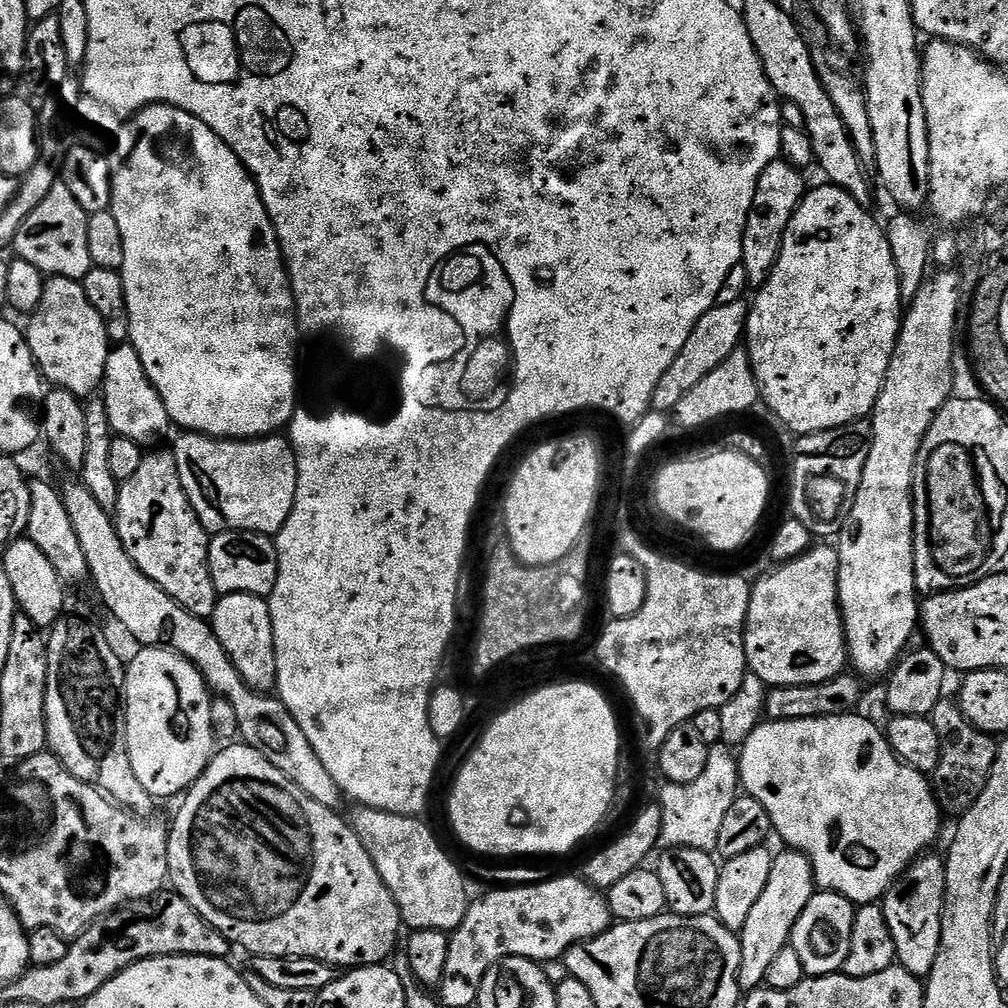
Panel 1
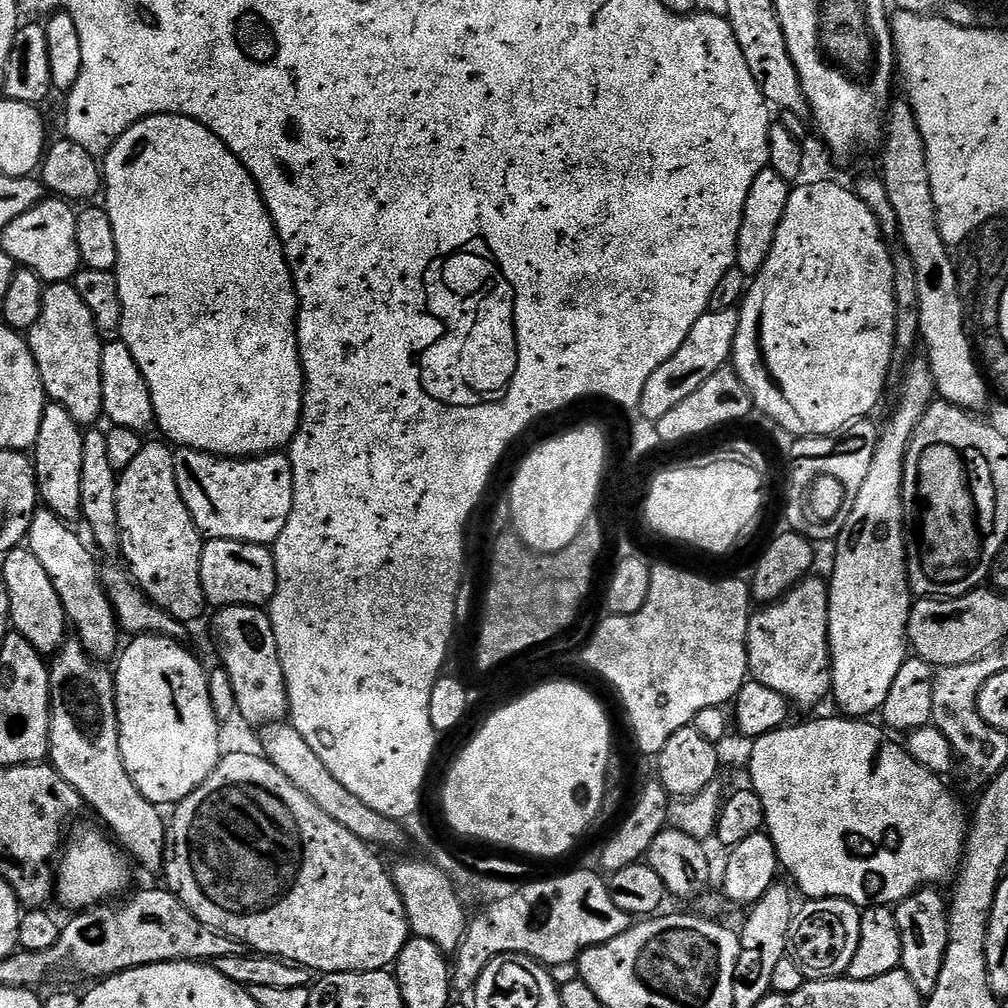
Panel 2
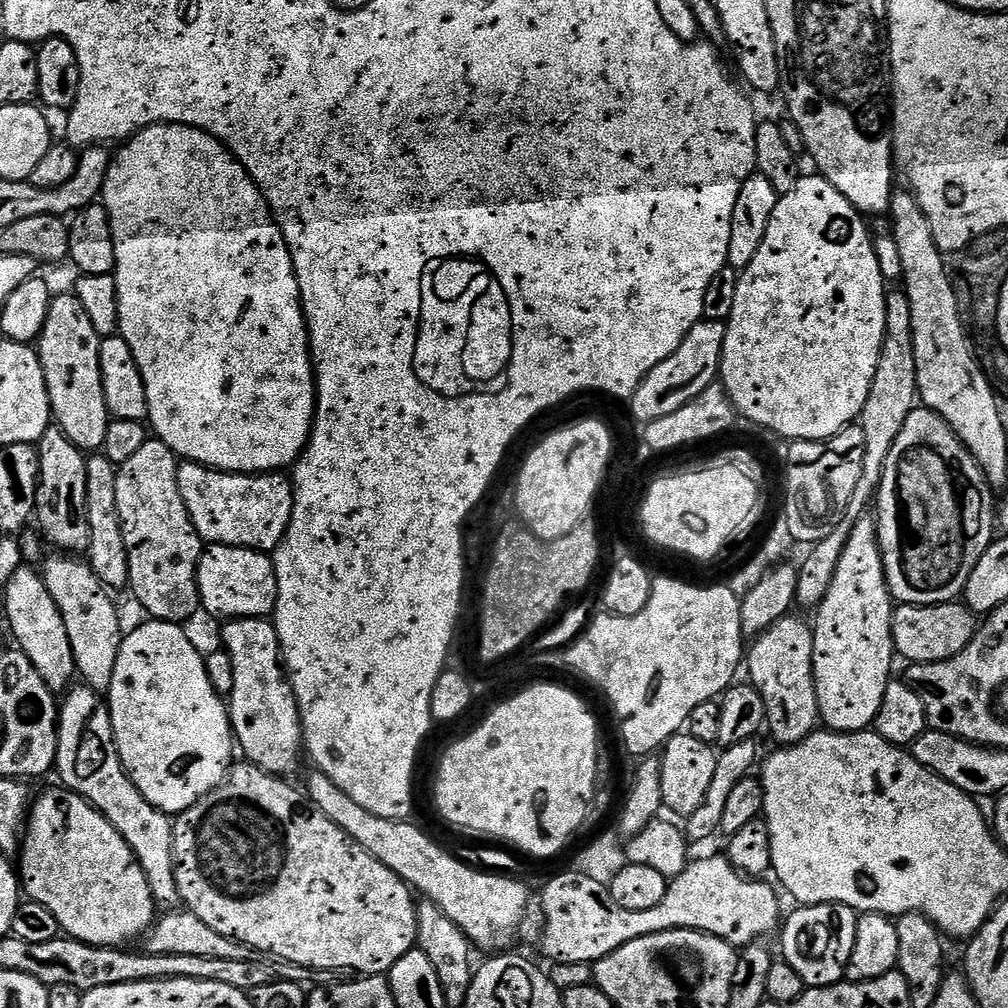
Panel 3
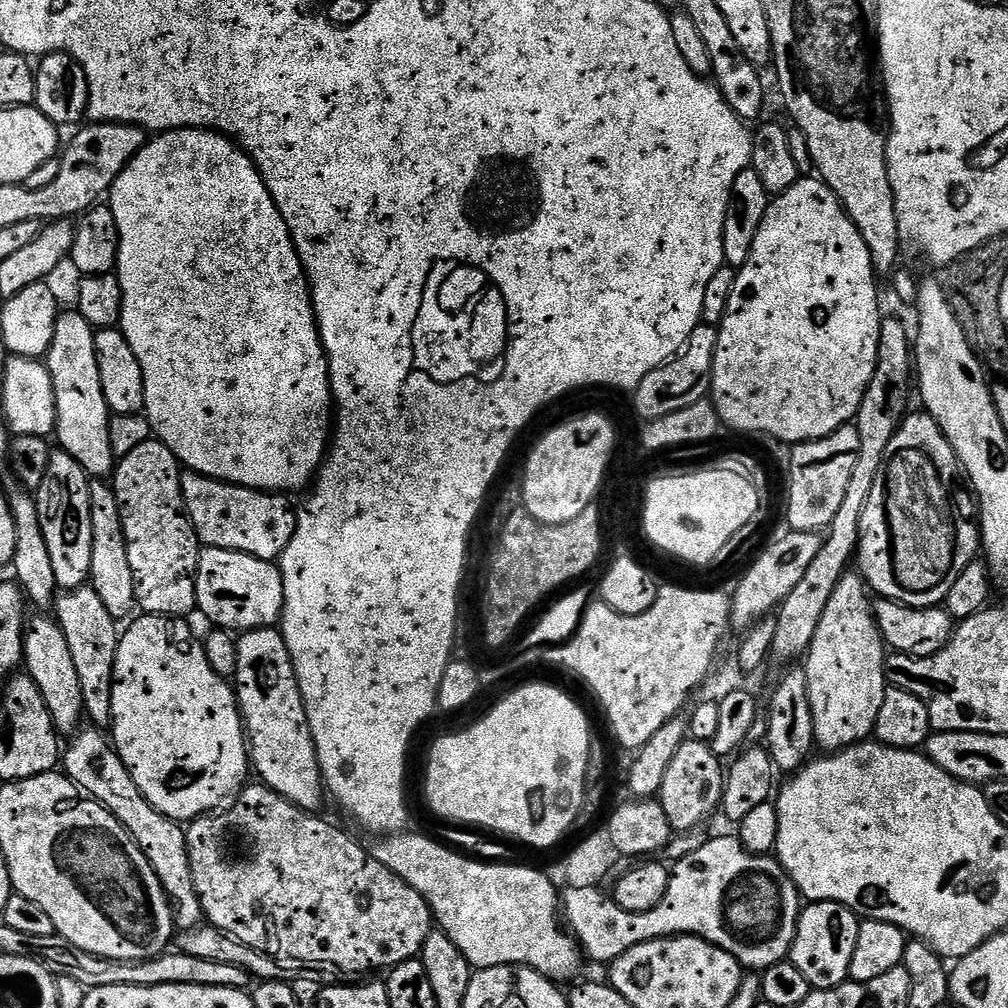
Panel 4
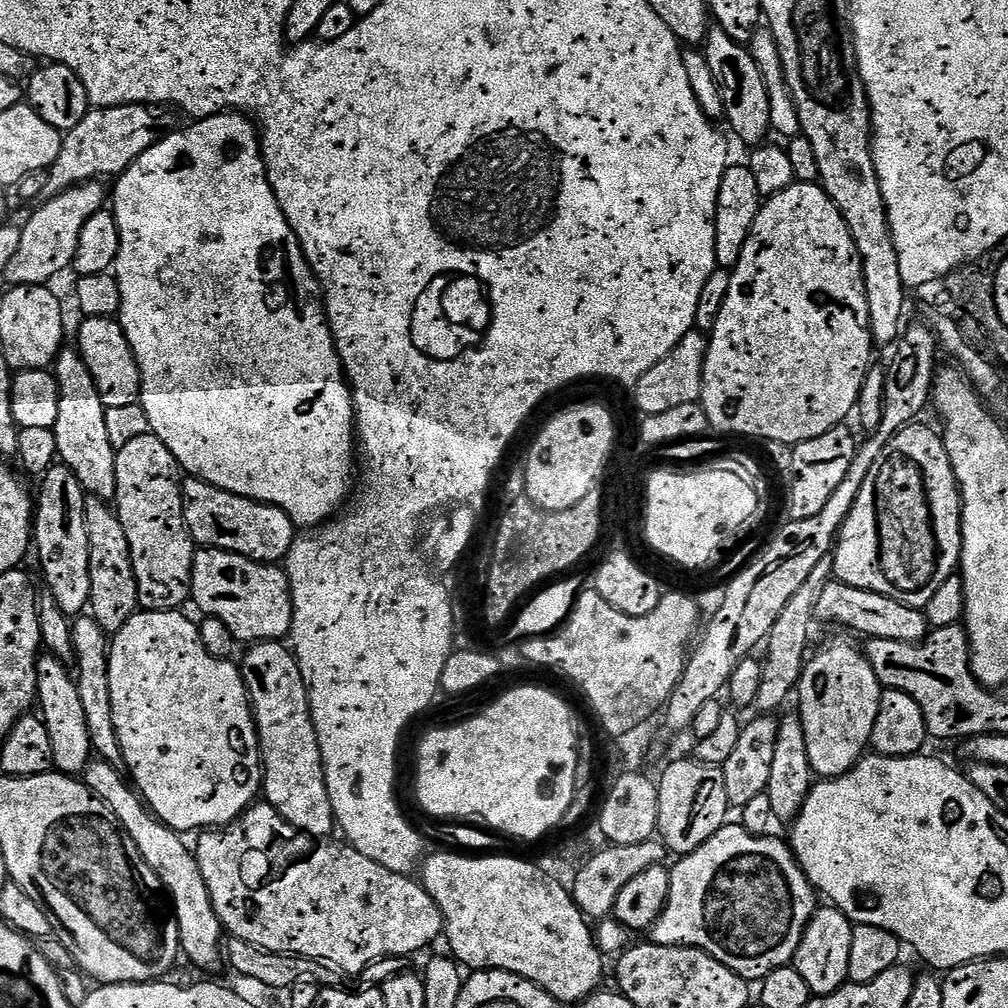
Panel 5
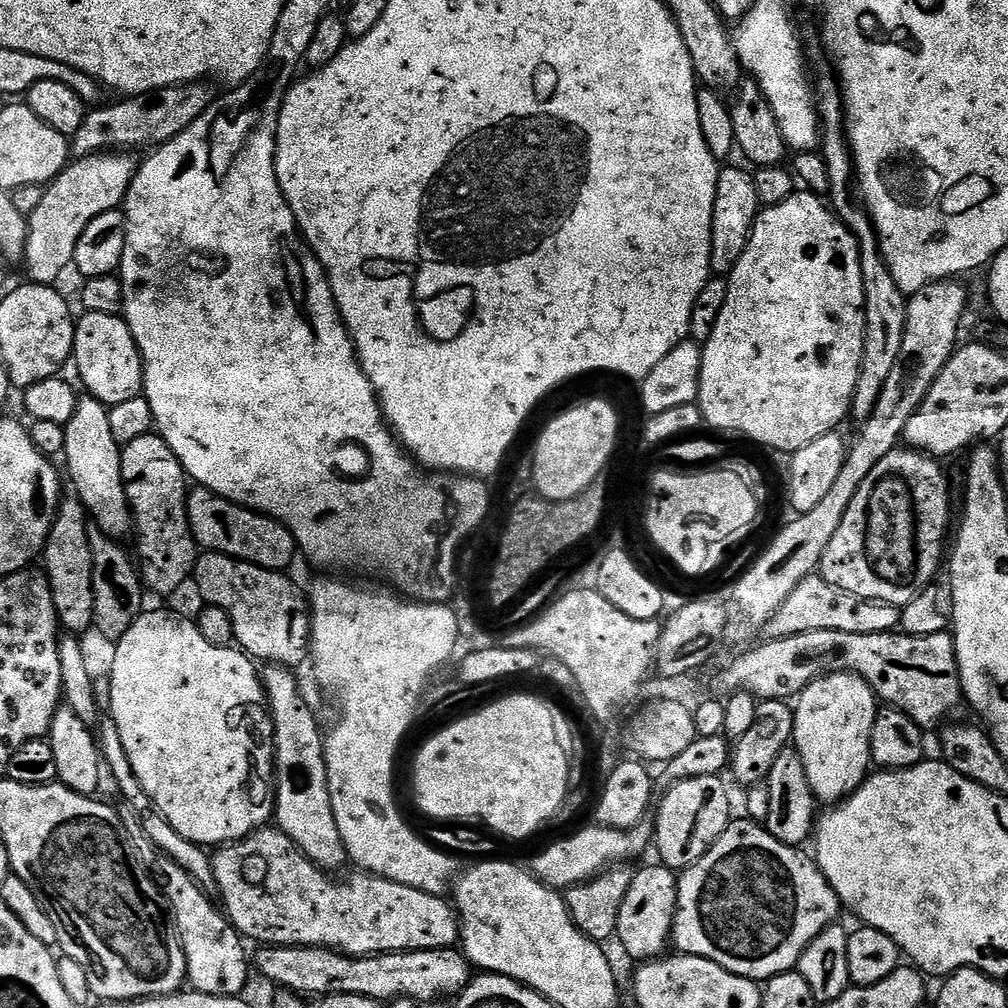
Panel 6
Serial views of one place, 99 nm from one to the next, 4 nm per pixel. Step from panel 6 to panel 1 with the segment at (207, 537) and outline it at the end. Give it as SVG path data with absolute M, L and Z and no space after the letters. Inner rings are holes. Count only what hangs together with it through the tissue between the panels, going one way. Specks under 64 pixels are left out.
M184 432L170 448L188 505L205 532L258 532L275 537L290 518L298 470L291 443L283 435L258 440L217 440L199 432Z

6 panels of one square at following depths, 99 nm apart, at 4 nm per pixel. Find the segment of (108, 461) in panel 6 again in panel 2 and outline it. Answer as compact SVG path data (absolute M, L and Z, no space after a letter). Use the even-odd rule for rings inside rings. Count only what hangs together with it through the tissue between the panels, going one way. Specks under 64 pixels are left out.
M75 283L48 284L45 287L42 314L38 314L38 322L28 329L26 339L38 366L45 397L62 406L62 410L70 410L74 422L82 426L95 425L92 423L104 416L100 369L104 344Z

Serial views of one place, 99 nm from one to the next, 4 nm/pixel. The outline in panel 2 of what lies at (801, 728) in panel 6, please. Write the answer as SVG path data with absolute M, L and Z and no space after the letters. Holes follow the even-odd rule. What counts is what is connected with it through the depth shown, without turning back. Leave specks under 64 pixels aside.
M913 359L900 384L900 401L885 428L879 429L866 482L854 498L854 510L834 541L836 565L828 584L828 649L832 659L831 699L848 718L879 713L898 670L910 656L908 615L914 603L904 558L903 504L900 496L908 443L934 399L927 359Z

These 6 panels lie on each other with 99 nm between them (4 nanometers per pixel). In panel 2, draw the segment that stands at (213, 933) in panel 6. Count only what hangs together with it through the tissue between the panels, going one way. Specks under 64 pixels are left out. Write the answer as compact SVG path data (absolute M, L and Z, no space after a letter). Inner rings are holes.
M79 642L65 643L59 655L51 661L48 673L52 687L52 717L48 735L50 763L56 769L57 777L61 781L64 779L63 783L69 789L72 787L100 815L101 822L105 824L103 827L121 845L124 843L140 860L152 860L155 856L157 859L164 854L166 820L165 817L164 820L160 817L161 809L151 804L126 774L120 749L120 727L116 717L116 681L113 673L104 668L107 667L93 660Z

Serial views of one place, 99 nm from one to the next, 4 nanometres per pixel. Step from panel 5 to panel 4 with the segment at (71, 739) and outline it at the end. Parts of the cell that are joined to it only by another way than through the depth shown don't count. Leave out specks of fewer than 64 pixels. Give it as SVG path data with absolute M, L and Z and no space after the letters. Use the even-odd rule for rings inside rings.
M36 614L27 621L24 629L24 663L27 675L34 678L42 698L46 698L46 710L50 710L52 724L57 733L72 734L85 719L82 702L82 686L78 682L78 670L74 670L74 658L70 655L70 642L55 619L48 614Z

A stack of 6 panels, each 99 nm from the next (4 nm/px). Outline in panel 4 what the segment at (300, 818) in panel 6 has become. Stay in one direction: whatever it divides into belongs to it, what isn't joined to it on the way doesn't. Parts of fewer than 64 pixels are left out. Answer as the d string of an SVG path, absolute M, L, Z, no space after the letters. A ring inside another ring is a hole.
M275 627L256 628L243 633L237 639L238 666L234 677L236 703L240 705L240 719L244 722L244 731L250 753L250 764L259 779L270 790L286 798L304 812L319 813L320 803L326 800L326 785L320 772L318 754L314 738L310 734L310 722L306 718L306 706L302 702L302 690L294 674L292 655L286 646L284 636Z

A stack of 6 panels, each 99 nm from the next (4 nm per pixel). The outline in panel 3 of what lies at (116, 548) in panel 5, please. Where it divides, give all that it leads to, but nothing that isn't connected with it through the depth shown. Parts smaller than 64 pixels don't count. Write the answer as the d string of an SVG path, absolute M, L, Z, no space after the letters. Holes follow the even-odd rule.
M92 454L87 457L86 466L86 514L88 515L88 546L86 549L87 563L91 564L94 574L104 584L105 589L128 588L128 555L122 538L122 528L118 518L118 490L116 489L117 465L102 454Z

